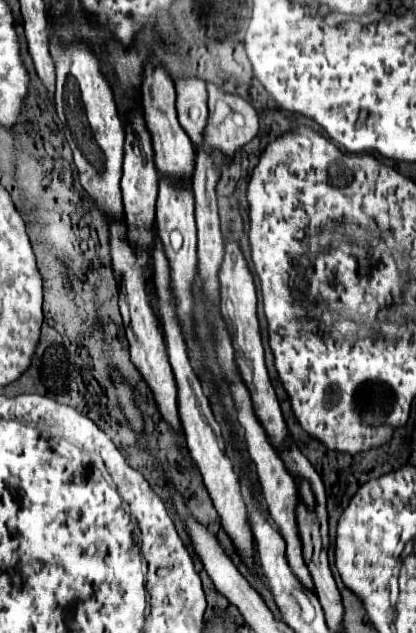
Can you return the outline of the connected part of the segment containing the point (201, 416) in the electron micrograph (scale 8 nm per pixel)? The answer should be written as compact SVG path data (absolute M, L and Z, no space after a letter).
M159 238L155 240L155 252L153 252L153 276L155 276L155 290L161 302L161 322L163 322L163 336L165 336L165 344L167 344L167 356L177 380L177 388L179 388L179 416L181 416L181 424L185 430L185 438L187 438L187 450L193 458L193 462L197 464L201 476L203 476L203 484L213 500L213 506L221 518L221 526L227 532L227 536L231 538L241 562L255 574L259 576L259 564L257 564L257 550L255 550L255 542L253 542L253 532L249 526L249 508L247 508L247 500L241 492L241 478L239 472L235 468L235 462L229 460L227 456L227 444L223 438L223 430L221 424L215 420L213 410L209 406L209 398L201 386L201 380L197 378L197 372L193 370L193 366L189 364L187 358L187 350L185 350L185 342L181 336L181 326L179 320L175 316L175 310L171 308L171 292L169 292L169 268L167 268L167 258L163 254L163 246L159 242Z

